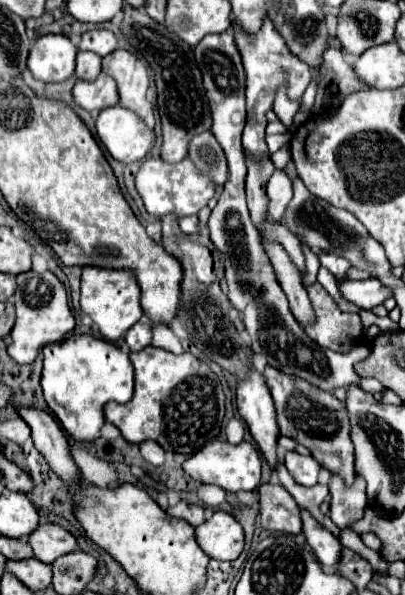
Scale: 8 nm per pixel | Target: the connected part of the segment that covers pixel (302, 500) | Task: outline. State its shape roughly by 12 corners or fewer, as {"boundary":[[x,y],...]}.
{"boundary":[[276,467],[276,481],[324,527],[332,519],[320,511],[326,485],[298,485],[286,467]]}

